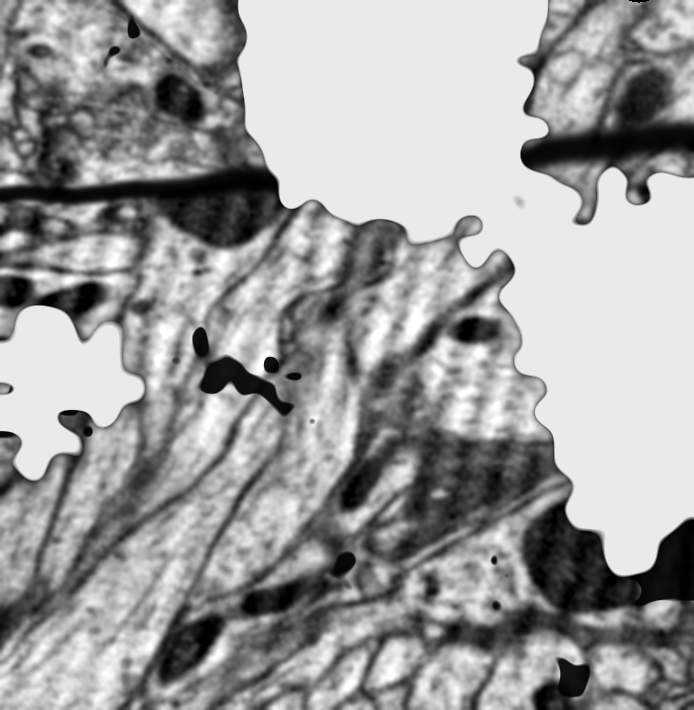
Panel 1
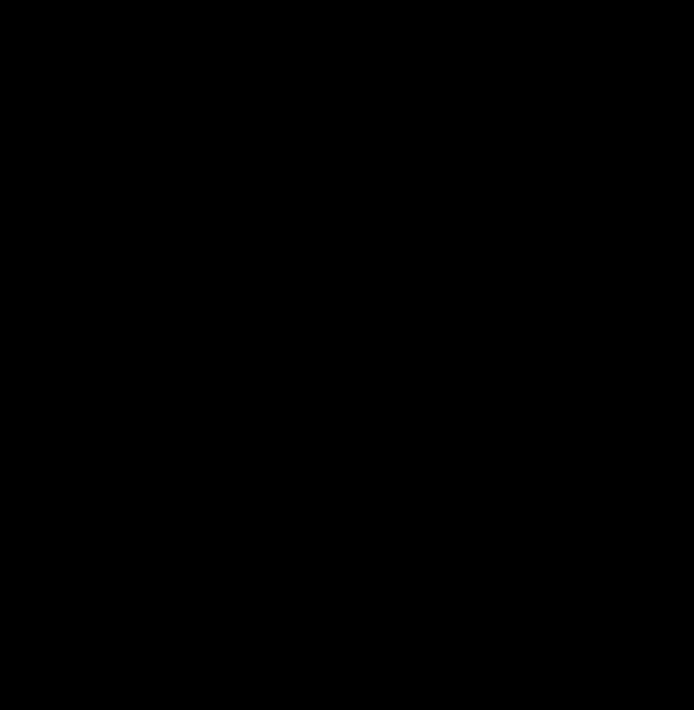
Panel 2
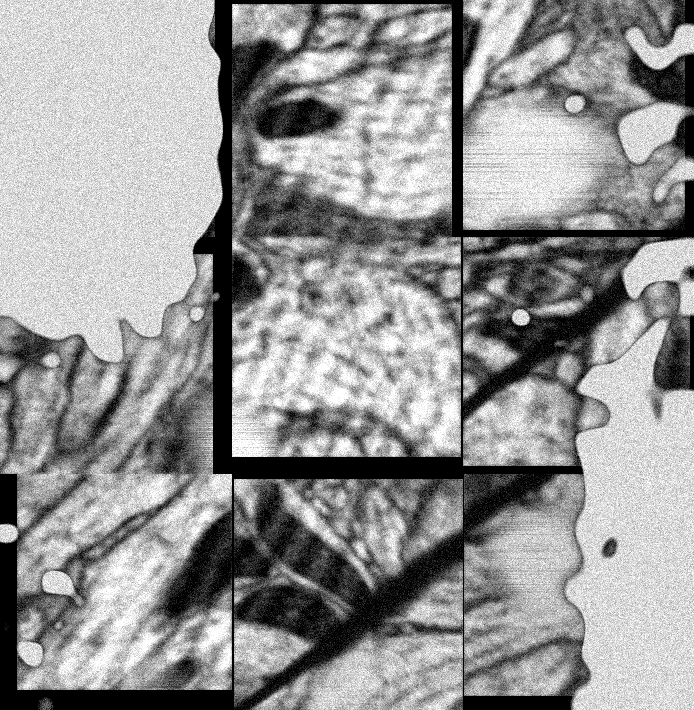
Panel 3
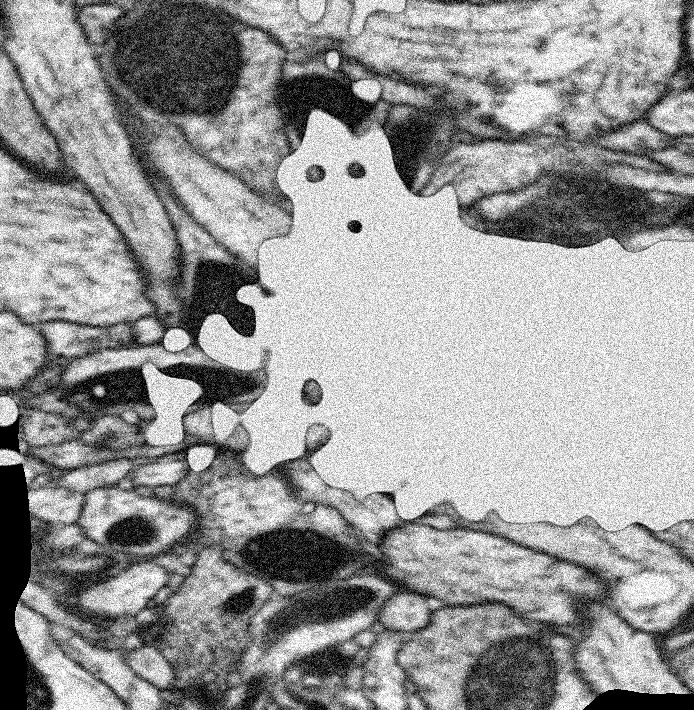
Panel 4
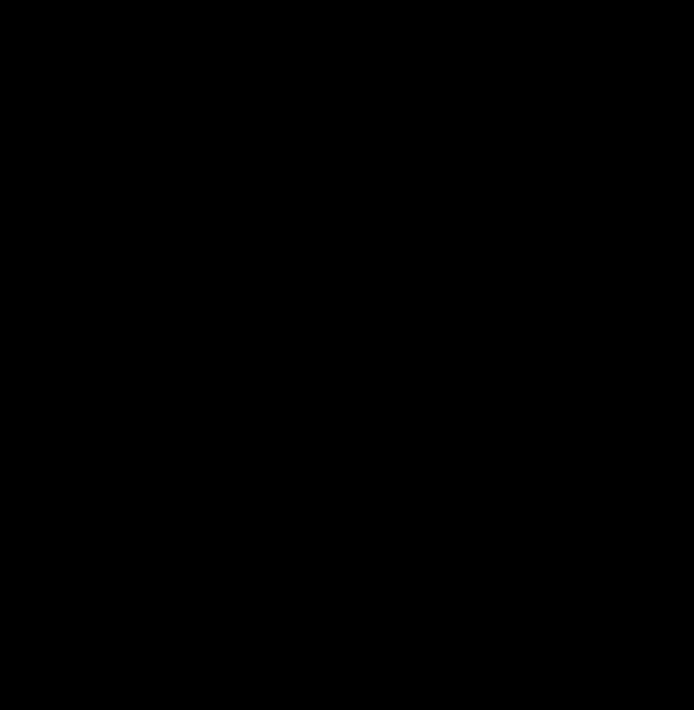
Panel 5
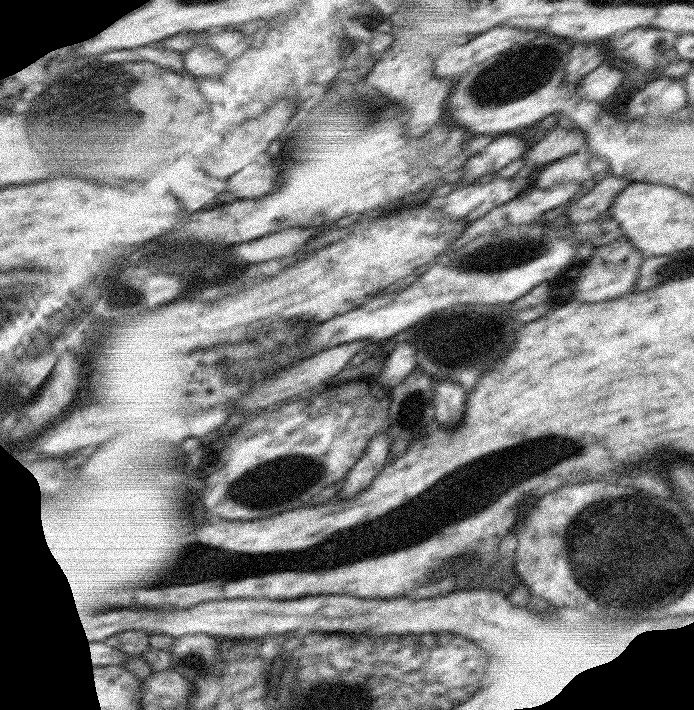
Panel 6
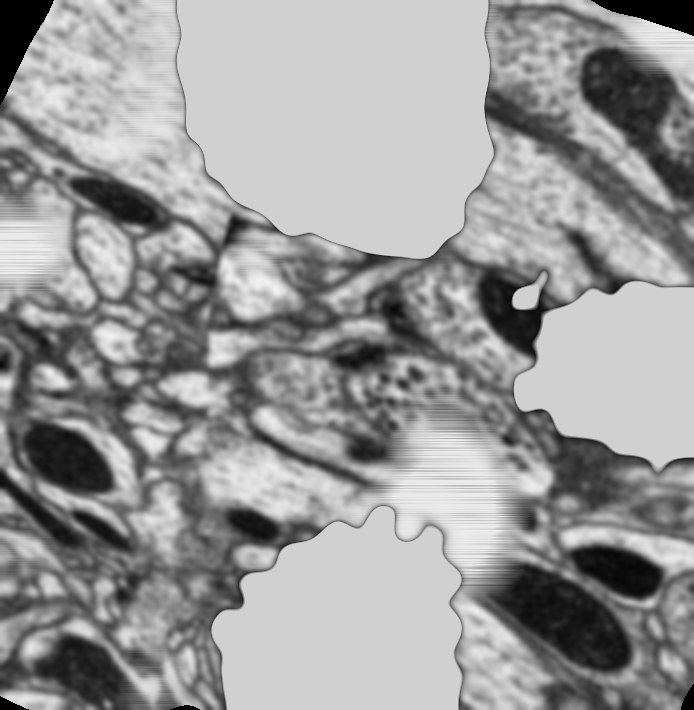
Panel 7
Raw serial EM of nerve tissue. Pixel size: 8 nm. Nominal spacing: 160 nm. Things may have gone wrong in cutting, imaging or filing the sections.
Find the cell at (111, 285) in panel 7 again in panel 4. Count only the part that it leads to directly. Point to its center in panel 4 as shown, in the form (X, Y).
(11, 356)

